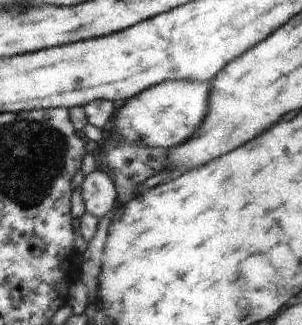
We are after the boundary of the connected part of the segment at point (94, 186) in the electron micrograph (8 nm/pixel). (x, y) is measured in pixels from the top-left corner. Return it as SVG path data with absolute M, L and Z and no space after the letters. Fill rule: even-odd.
M103 167L84 177L82 195L85 210L98 219L107 215L118 199L114 182Z

